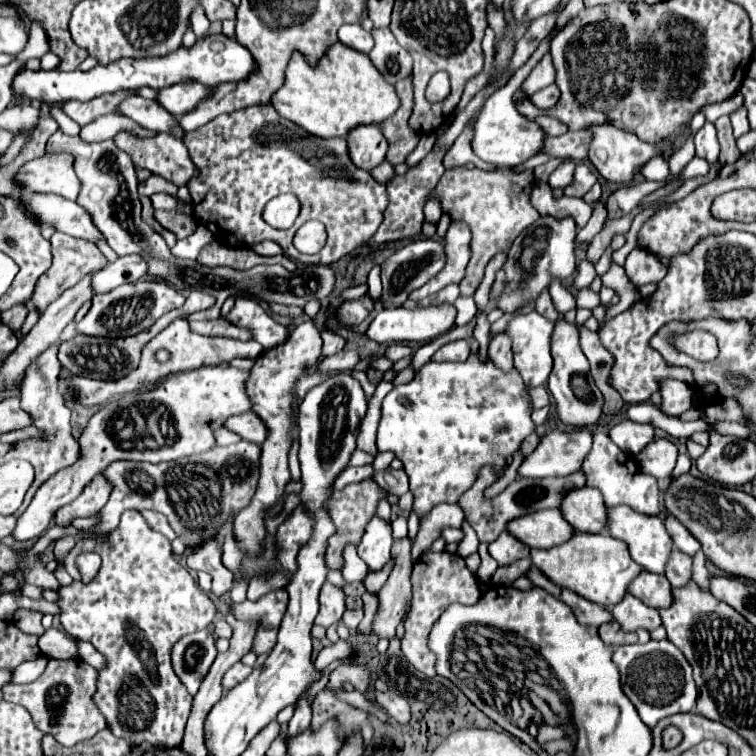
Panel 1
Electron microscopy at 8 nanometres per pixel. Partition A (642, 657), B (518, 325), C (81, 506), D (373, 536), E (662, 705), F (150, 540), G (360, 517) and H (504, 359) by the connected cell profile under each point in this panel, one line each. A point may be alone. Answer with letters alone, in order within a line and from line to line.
A E
B
C
D
F
G
H

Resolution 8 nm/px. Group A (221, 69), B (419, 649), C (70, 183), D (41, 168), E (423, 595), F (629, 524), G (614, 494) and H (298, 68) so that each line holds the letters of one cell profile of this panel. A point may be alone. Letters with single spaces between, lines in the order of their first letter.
A
B E
C D
F
G
H

